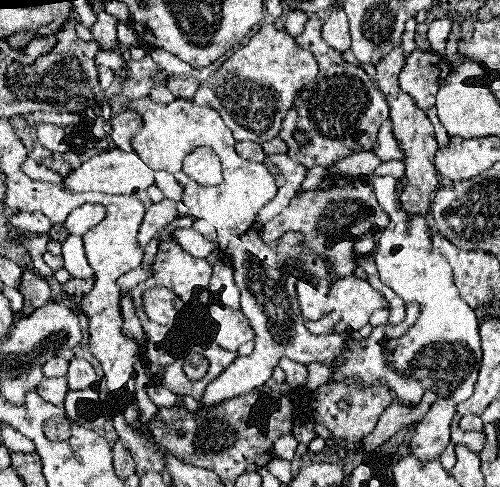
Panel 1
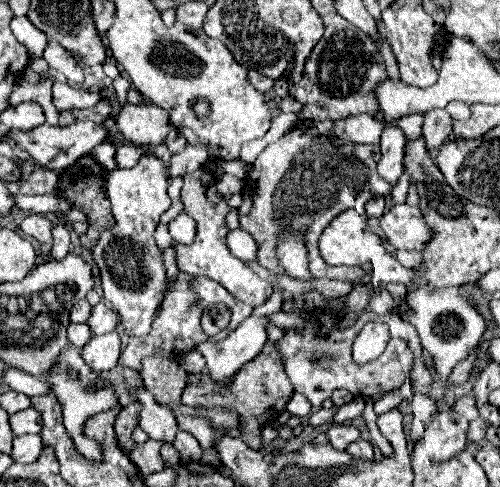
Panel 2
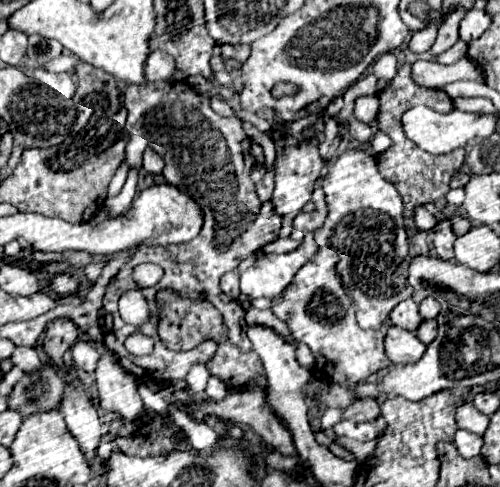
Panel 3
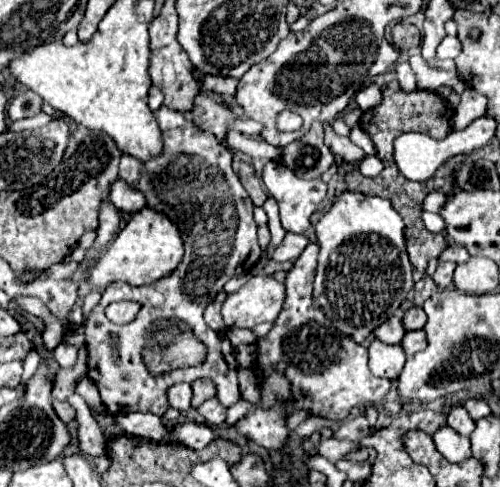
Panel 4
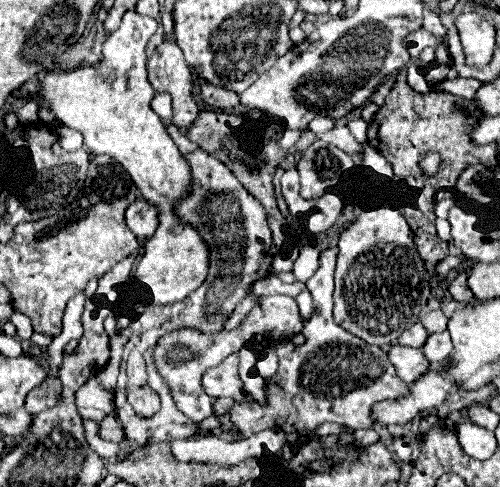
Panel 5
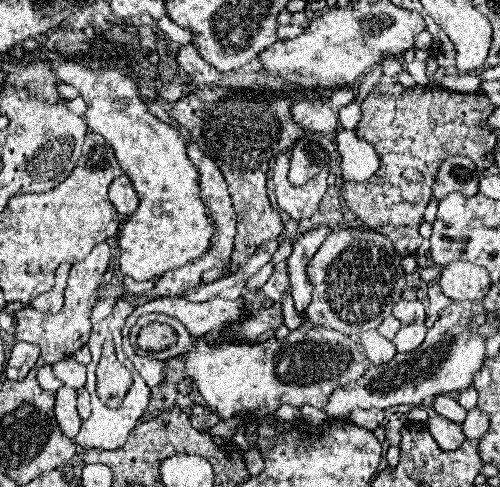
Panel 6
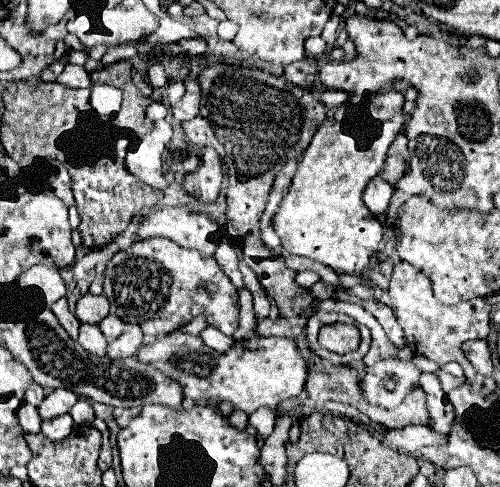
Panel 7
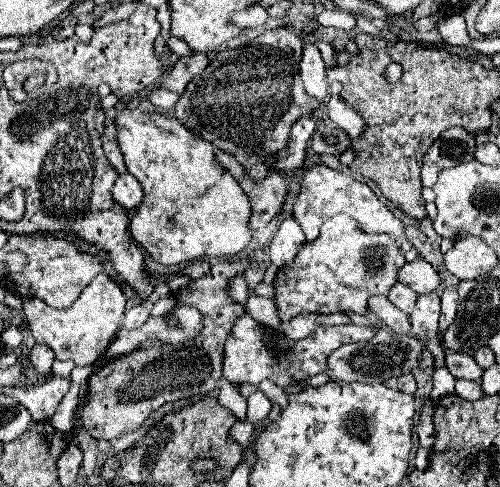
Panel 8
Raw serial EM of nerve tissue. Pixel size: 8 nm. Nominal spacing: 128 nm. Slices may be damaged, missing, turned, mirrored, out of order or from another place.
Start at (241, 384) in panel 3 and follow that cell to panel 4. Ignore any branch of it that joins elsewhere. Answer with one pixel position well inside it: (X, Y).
(203, 389)

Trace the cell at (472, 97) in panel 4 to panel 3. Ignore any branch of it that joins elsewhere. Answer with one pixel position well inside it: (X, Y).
(482, 106)

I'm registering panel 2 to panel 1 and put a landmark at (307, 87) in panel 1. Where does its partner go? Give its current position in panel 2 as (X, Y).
(316, 45)

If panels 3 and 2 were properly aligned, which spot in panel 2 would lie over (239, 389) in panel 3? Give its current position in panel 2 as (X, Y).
(266, 405)

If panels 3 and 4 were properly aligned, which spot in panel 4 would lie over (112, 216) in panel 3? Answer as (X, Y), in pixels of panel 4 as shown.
(90, 253)

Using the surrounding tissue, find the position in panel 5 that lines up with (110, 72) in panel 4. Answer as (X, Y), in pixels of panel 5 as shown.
(118, 96)

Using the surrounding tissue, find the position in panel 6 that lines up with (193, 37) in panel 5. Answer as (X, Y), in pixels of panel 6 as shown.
(189, 17)

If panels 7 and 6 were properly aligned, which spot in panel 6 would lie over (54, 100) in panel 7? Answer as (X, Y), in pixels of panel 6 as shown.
(445, 100)

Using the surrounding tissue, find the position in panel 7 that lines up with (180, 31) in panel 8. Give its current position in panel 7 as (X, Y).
(313, 39)

